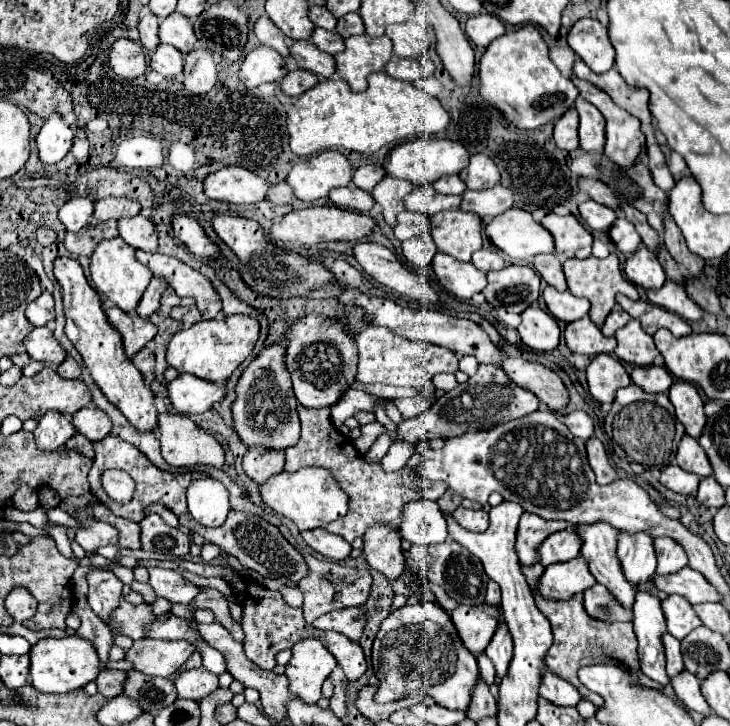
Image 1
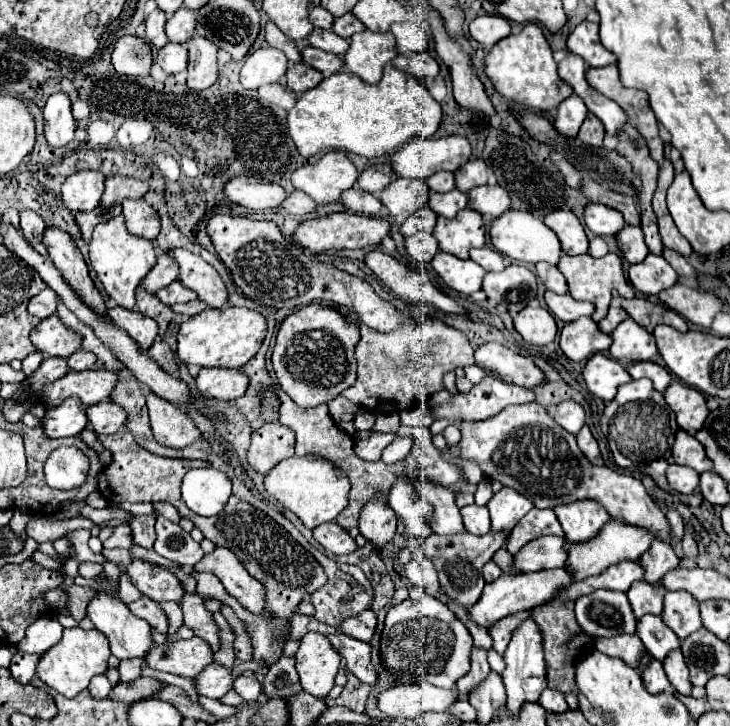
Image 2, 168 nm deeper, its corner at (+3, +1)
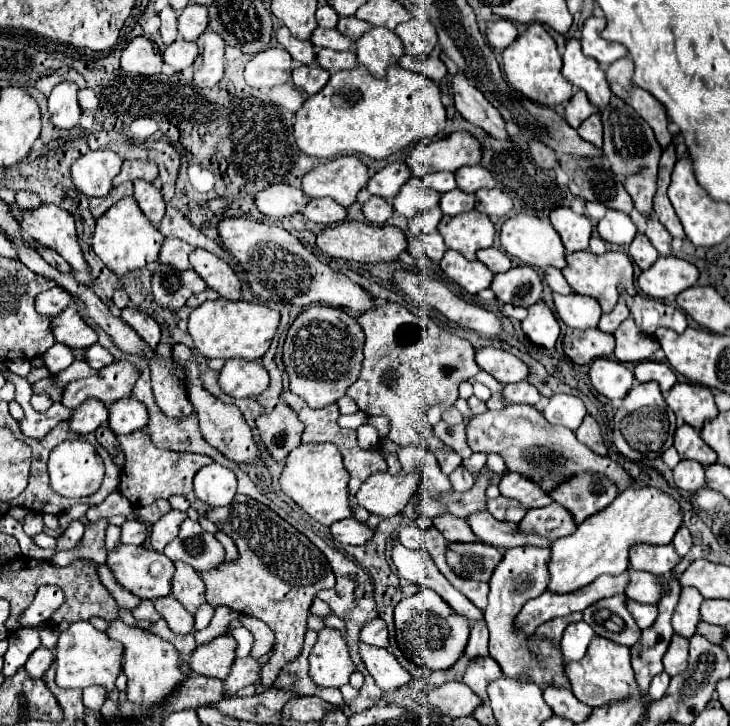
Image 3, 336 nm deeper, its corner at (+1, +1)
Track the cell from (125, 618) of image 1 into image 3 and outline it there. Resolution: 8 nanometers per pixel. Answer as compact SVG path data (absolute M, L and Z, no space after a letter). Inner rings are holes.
M166 595L160 599L154 599L156 611L162 615L162 619L168 623L168 627L178 635L188 635L194 629L194 615L182 607L180 601L176 601L174 595Z

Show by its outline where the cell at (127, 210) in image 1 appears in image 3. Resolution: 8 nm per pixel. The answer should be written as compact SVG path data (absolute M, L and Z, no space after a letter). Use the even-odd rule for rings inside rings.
M124 161L120 173L114 177L114 187L124 181L136 181L136 179L154 181L156 177L158 177L156 163L152 163L152 161Z

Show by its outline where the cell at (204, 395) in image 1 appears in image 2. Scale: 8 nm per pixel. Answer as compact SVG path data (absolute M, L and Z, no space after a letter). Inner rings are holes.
M200 369L192 395L198 399L234 401L244 395L248 377L240 369Z

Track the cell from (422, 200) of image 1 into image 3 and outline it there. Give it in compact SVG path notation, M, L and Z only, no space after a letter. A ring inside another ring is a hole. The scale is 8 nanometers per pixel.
M454 189L454 191L448 191L442 195L440 199L440 209L444 215L460 215L460 213L466 213L466 211L472 211L474 209L474 195L466 195L464 191L460 189Z

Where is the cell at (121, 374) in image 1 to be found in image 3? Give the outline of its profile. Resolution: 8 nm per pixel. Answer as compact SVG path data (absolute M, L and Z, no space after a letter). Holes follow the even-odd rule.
M44 203L28 211L14 209L12 215L16 217L26 235L34 237L46 247L52 247L72 265L74 271L90 271L78 245L74 217L66 209L54 203Z

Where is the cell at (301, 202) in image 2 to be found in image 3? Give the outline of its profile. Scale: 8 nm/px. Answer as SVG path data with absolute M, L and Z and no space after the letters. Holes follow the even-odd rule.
M312 199L308 201L306 209L304 209L304 217L310 219L312 223L320 223L320 225L336 225L340 221L346 219L346 209L340 207L334 199Z

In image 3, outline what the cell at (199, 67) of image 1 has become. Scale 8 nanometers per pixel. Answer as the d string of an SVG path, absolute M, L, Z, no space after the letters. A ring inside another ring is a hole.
M212 29L198 37L200 55L194 61L194 83L198 87L214 87L224 75L224 39Z

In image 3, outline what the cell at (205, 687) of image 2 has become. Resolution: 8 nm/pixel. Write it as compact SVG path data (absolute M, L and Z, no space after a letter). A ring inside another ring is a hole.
M250 655L244 659L236 659L230 669L230 675L224 679L226 693L236 695L238 689L252 685L258 677L260 677L260 661L258 659L252 659Z

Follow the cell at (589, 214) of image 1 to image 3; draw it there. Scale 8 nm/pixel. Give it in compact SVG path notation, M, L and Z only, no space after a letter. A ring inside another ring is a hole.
M608 209L604 219L600 219L600 223L598 223L598 233L608 243L630 245L636 235L636 225L632 223L632 219L626 213Z

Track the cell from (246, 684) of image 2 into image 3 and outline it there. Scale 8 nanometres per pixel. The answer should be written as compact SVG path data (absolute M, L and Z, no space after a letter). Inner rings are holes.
M230 627L230 635L238 641L238 657L246 657L252 647L252 635L244 627Z

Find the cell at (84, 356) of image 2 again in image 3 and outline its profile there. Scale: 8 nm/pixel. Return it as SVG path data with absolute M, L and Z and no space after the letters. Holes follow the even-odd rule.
M94 343L92 347L86 349L86 363L94 369L102 369L102 367L110 365L112 361L114 361L112 355L104 347L100 347L100 343Z

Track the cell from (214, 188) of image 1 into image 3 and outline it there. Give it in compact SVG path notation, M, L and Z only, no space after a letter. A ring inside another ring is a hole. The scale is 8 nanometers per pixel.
M268 185L256 195L256 207L274 219L288 217L292 213L302 213L306 207L306 195L302 189L290 185Z

